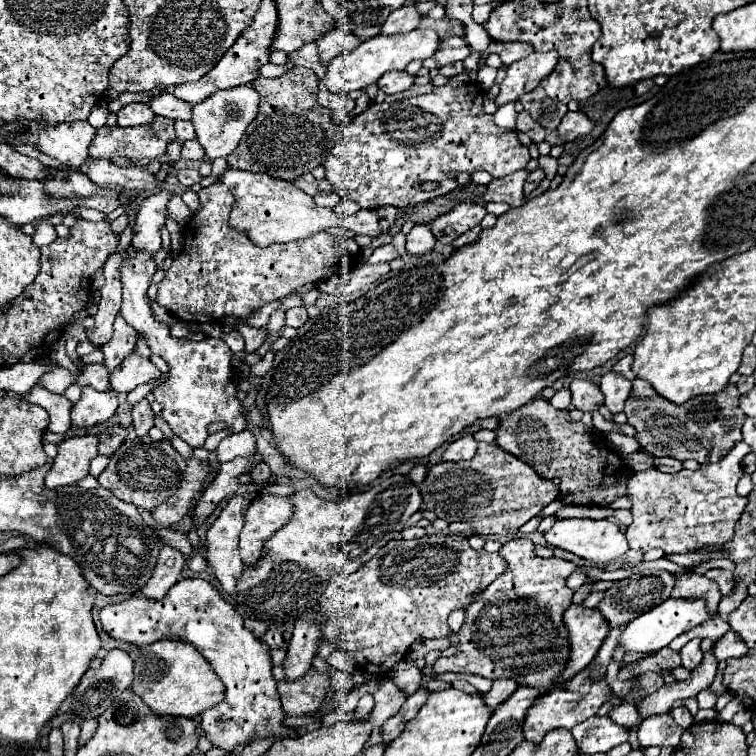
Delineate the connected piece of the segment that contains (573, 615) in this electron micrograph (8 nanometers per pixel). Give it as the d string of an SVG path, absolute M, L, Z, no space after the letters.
M569 606L563 614L563 624L569 634L569 660L557 682L567 682L579 674L593 660L609 632L607 622L603 622L603 616L595 608Z

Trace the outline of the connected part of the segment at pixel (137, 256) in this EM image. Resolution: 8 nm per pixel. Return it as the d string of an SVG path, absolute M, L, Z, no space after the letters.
M131 250L131 256L125 258L121 266L123 282L123 304L121 316L129 326L135 328L137 336L147 342L153 354L159 354L169 364L169 378L165 384L153 390L155 402L163 404L161 418L169 422L171 430L183 438L191 448L203 446L209 436L209 424L223 422L231 434L243 432L247 420L243 414L243 404L237 398L237 374L231 366L233 352L231 348L217 338L205 338L199 342L171 336L171 326L153 316L151 302L147 298L147 288L153 274L157 272L153 256L139 250Z

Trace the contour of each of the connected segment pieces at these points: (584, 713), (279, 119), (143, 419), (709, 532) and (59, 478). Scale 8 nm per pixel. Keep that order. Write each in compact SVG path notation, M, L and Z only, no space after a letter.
M597 682L589 688L587 694L577 694L577 692L571 692L571 690L565 690L565 688L553 688L549 694L545 694L543 698L539 698L537 706L533 706L527 716L525 716L525 724L523 724L523 732L525 732L525 740L537 744L543 740L543 736L549 732L549 730L555 730L555 728L573 728L575 724L587 720L589 716L593 716L603 702L607 702L611 696L609 692L609 686L607 682Z
M309 68L289 70L279 78L257 78L255 90L261 96L257 118L239 146L227 156L231 168L267 172L281 180L295 180L305 172L311 172L323 162L323 158L335 146L337 128L343 122L341 116L333 116L331 110L317 104L317 76Z
M141 400L139 404L133 406L131 414L133 414L133 426L135 426L137 436L145 436L149 432L149 428L153 426L153 410L151 410L149 402Z
M737 442L719 462L701 464L699 470L679 470L675 474L649 468L631 474L627 480L627 498L631 500L633 524L625 528L631 550L647 552L661 548L665 554L689 554L703 548L723 548L735 534L735 524L747 506L735 486L743 476L741 460L751 452L745 442Z
M97 436L67 438L57 446L57 458L45 476L47 488L77 484L89 474L89 462L97 456Z

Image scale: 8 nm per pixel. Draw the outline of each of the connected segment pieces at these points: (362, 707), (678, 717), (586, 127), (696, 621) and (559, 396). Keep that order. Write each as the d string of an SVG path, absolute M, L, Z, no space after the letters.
M367 692L367 694L361 696L357 708L355 708L353 720L359 720L361 718L361 722L363 722L371 714L371 708L373 708L373 696Z
M685 706L673 708L673 710L671 710L671 714L673 714L675 722L677 722L681 728L689 728L689 726L693 724L693 716L691 716L691 712L689 712Z
M567 112L557 128L557 134L563 142L571 142L579 136L587 136L593 128L593 122L583 112Z
M669 598L665 600L663 604L655 606L653 610L641 614L639 618L631 620L625 630L621 632L619 636L619 642L617 642L617 650L623 650L625 654L627 652L641 652L641 654L655 654L657 650L669 646L669 642L673 638L677 638L679 634L703 624L705 620L709 618L703 602L699 600L675 600L675 598Z
M561 388L561 390L557 390L555 392L555 396L549 400L555 408L563 408L563 410L567 410L569 406L571 406L571 392L569 392L569 388Z

